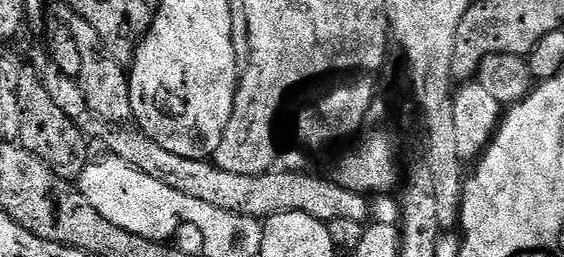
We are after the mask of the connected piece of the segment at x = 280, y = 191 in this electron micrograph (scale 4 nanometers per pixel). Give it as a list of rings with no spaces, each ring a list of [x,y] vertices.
[[[47,50],[34,52],[30,66],[36,70],[36,76],[42,81],[46,93],[50,93],[54,105],[58,105],[58,109],[62,109],[62,113],[66,113],[70,121],[78,124],[89,140],[101,139],[112,150],[109,152],[115,158],[126,161],[126,165],[138,169],[138,173],[146,173],[146,177],[154,177],[154,181],[162,181],[162,185],[170,185],[170,189],[178,189],[178,193],[186,197],[194,197],[194,201],[202,201],[206,205],[214,205],[214,209],[254,217],[261,221],[266,221],[271,215],[278,213],[306,213],[306,217],[314,217],[323,223],[365,222],[365,196],[338,185],[331,178],[319,179],[316,175],[279,169],[273,169],[263,175],[239,175],[226,173],[226,169],[216,166],[215,162],[208,159],[178,157],[178,153],[170,153],[170,149],[162,149],[158,141],[146,137],[146,133],[139,127],[113,125],[96,116],[86,105],[79,78],[62,73],[62,69],[58,69],[58,65],[54,65],[54,61],[48,56]]]

